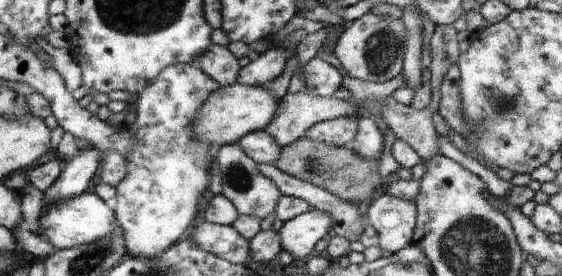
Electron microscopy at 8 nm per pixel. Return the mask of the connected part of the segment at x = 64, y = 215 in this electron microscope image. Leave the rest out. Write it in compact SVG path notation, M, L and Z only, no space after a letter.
M96 193L79 194L60 202L60 206L52 206L48 210L42 210L40 215L40 232L48 238L57 249L76 248L82 244L95 244L100 240L110 238L110 234L118 228L116 212L112 203L98 198Z

